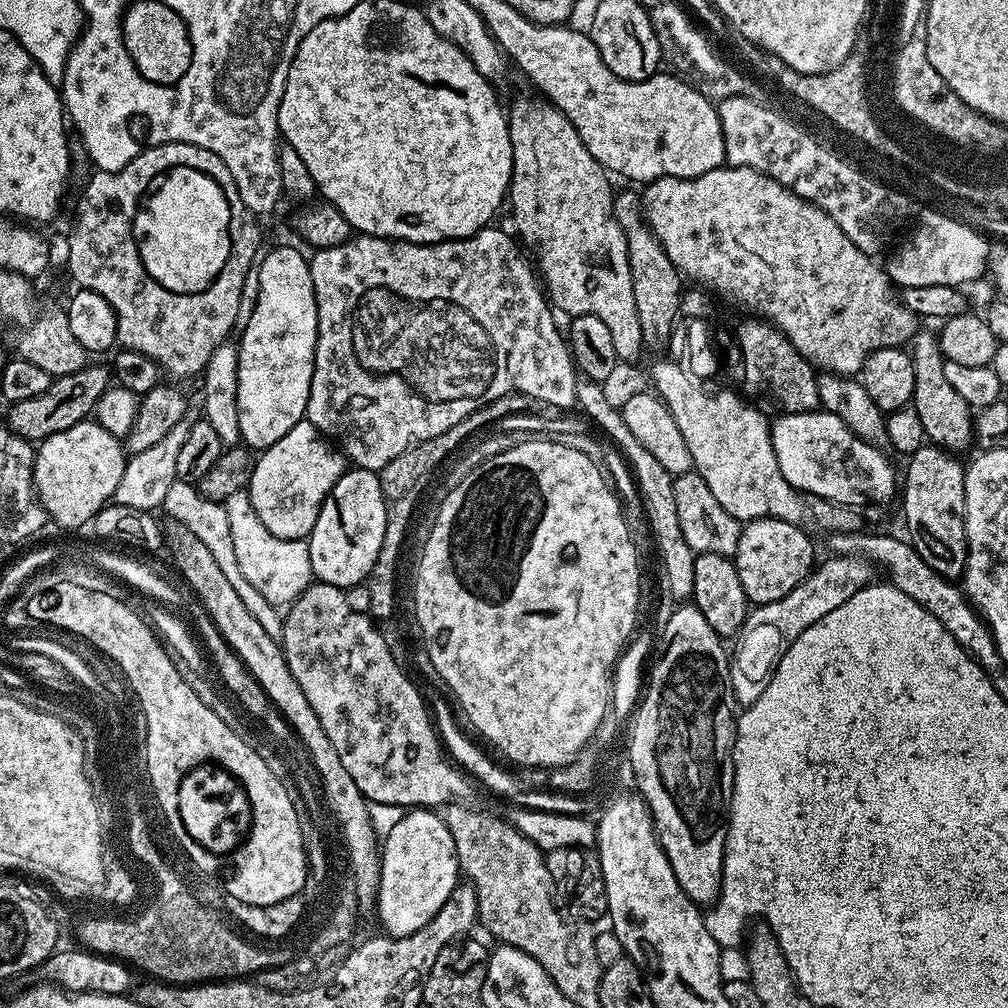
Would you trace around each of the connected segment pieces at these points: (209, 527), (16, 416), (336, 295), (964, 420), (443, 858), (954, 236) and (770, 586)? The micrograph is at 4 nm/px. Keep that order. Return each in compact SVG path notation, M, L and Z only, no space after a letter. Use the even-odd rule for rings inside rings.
M176 479L170 486L169 492L166 493L162 505L163 511L168 511L175 523L186 525L194 534L194 538L198 538L198 542L202 542L202 546L206 546L206 550L210 550L210 554L214 556L214 562L218 562L218 570L222 570L222 574L226 574L226 579L229 580L230 586L234 586L238 598L242 598L242 602L250 609L250 614L254 614L254 618L258 618L258 622L262 622L262 630L266 630L266 634L279 637L280 633L284 631L281 613L273 604L266 602L266 598L262 598L262 594L258 594L258 590L254 590L254 586L250 586L250 582L246 582L242 569L238 566L238 557L234 555L234 538L230 538L230 518L226 518L223 503L219 499L216 501L211 500L208 496L203 496L199 492L200 490L195 484L187 484Z
M92 362L74 374L55 377L46 394L38 394L38 398L26 398L7 409L8 427L13 428L24 440L39 442L54 434L62 434L62 430L70 430L70 426L89 419L96 411L96 403L110 387L110 372L105 365L104 368Z
M497 226L483 228L465 240L444 240L441 244L412 244L408 240L390 240L387 236L356 234L341 245L318 248L310 256L310 278L314 282L316 309L318 310L318 338L316 339L316 365L310 382L310 398L306 420L311 427L323 432L329 441L338 442L345 457L355 467L368 468L379 473L412 445L438 438L452 426L458 426L468 415L487 405L478 400L486 394L486 386L492 380L496 399L512 392L521 392L548 404L549 409L577 407L576 377L578 369L572 359L565 333L560 332L552 317L553 305L542 291L542 284L534 275L534 268L520 257L521 245L511 240Z
M924 330L917 331L910 341L910 355L914 362L914 394L911 407L918 410L925 437L935 447L953 454L960 454L963 448L973 447L974 412L968 407L966 398L962 398L962 394L958 394L958 390L954 390L954 386L950 386L946 378L946 352L942 347L941 337L931 336Z
M408 810L405 811L402 822L398 822L398 826L394 826L394 830L382 840L382 859L380 862L380 889L376 895L376 906L374 909L375 915L380 915L380 924L385 933L391 934L393 936L407 936L409 932L417 932L422 930L422 926L426 922L432 920L434 914L438 914L440 905L443 901L448 899L448 894L453 892L458 883L458 869L460 863L456 857L456 851L454 850L454 838L448 835L448 827L444 821L443 815L440 815L432 810Z
M939 216L924 219L923 226L918 226L916 236L908 243L908 248L902 249L900 264L887 261L888 277L901 289L914 286L954 286L960 288L990 268L990 256L984 251L988 248L988 240L980 232L975 232L968 222L955 220L942 222Z
M774 518L747 521L740 529L734 563L742 590L746 590L749 601L759 606L778 598L786 598L794 586L798 586L812 573L818 555L812 549L812 540L803 532L800 524L782 522Z

